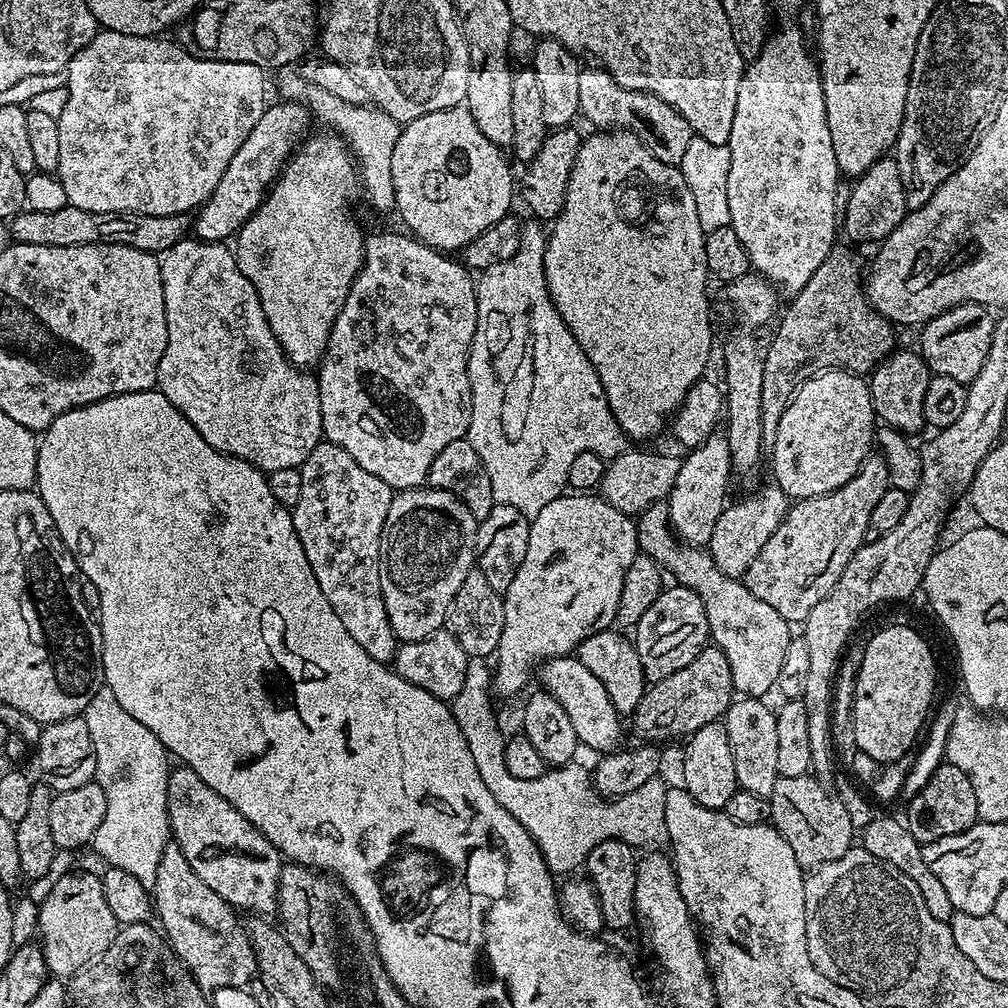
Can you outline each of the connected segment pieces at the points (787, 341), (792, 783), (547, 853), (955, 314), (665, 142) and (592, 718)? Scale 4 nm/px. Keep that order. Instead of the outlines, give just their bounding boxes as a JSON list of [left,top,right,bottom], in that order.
[[762,247,896,441],[770,774,854,870],[450,658,669,874],[919,304,997,386],[578,70,690,165],[538,654,622,754]]

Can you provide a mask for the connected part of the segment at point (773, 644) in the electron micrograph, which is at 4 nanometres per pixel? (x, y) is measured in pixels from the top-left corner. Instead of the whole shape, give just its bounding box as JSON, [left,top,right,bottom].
[636,501,794,698]

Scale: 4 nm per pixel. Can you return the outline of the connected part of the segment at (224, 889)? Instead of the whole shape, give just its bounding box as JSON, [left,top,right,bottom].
[186,844,281,918]

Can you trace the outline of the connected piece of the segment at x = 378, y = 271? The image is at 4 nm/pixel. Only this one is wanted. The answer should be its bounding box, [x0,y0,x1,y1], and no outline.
[318,232,478,490]

